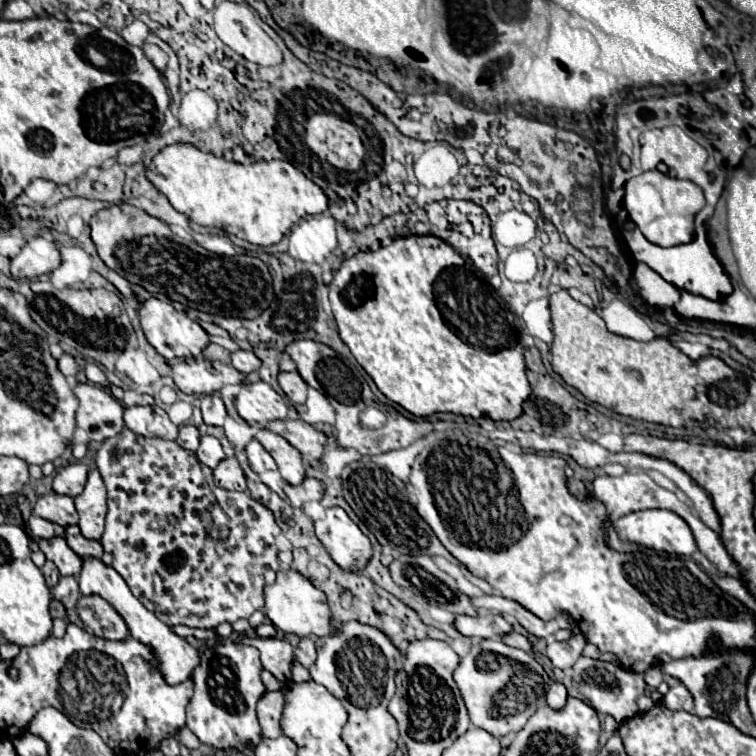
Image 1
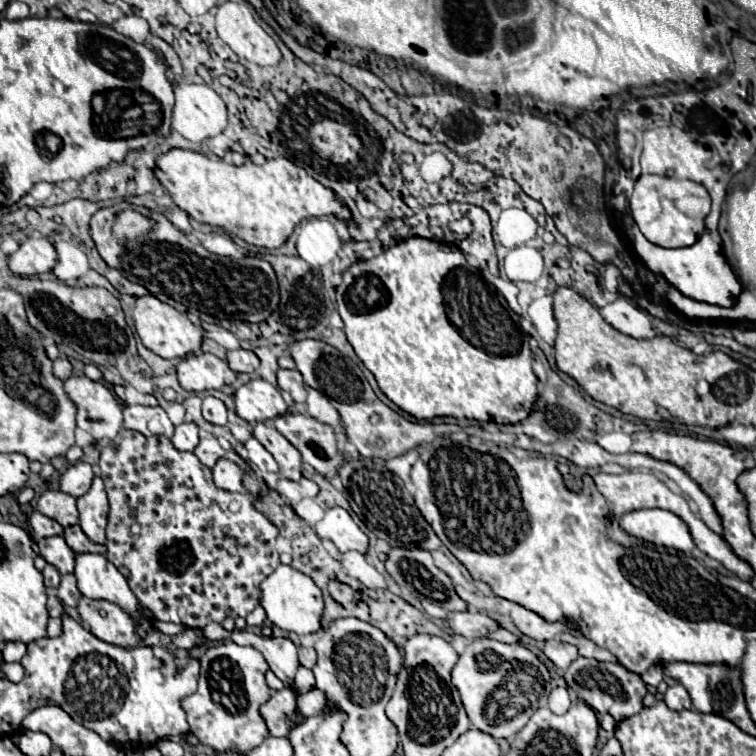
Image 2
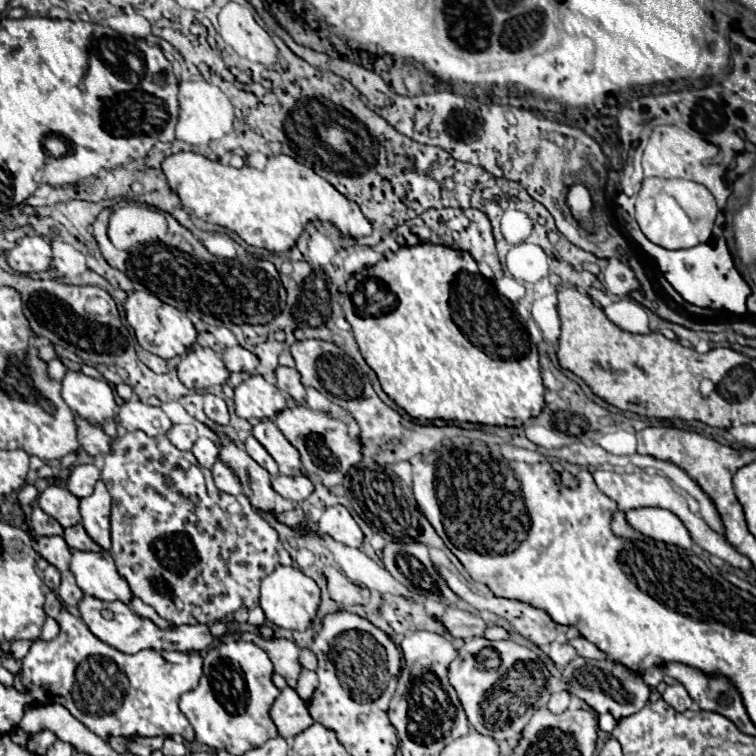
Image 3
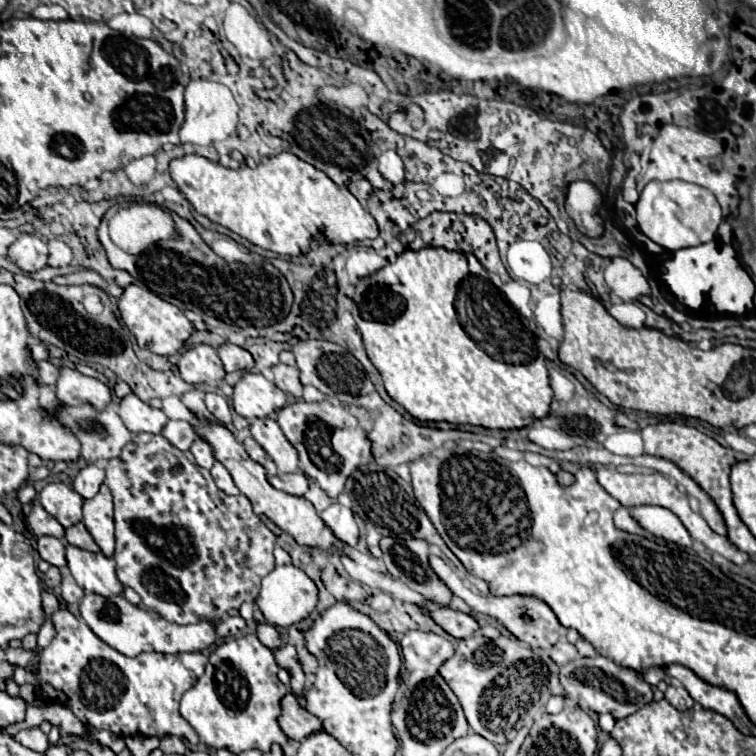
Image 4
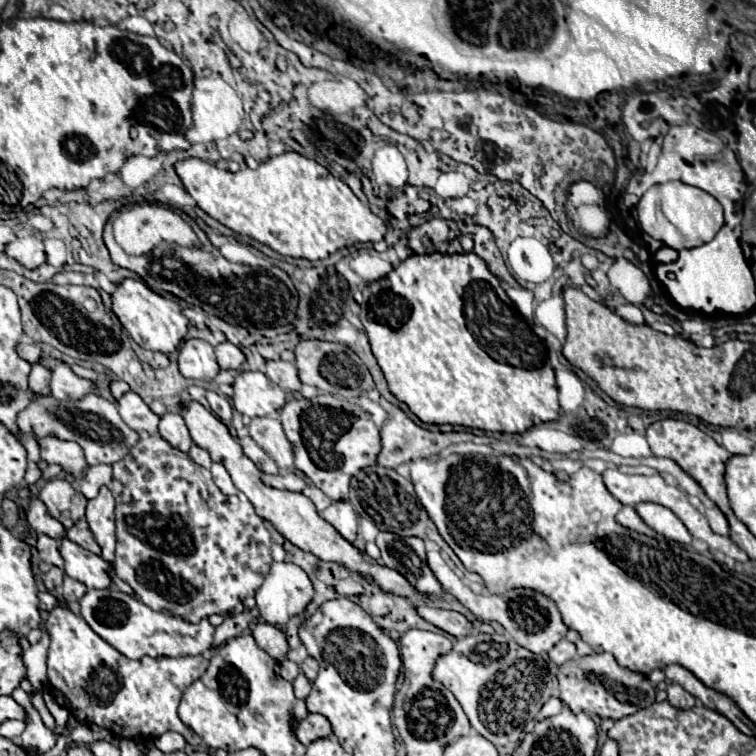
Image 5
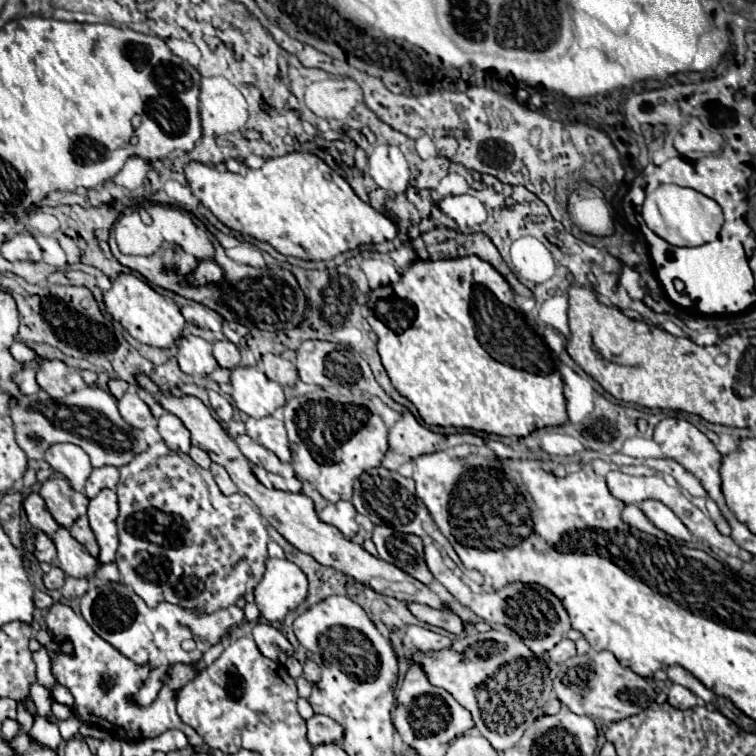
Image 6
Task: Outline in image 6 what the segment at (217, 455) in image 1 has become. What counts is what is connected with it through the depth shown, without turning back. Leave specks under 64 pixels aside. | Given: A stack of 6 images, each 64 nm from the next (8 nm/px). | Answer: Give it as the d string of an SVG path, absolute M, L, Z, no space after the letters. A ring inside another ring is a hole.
M192 446L192 450L188 452L190 454L190 458L198 464L198 466L202 466L202 468L210 468L210 464L212 464L212 460L210 460L210 456L202 450L202 448L196 448L196 446Z

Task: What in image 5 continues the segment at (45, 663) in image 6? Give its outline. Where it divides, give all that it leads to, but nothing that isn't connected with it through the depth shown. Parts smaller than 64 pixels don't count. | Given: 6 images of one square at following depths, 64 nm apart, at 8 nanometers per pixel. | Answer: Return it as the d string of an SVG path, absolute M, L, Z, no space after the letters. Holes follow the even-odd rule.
M48 634L44 638L24 650L24 662L28 668L28 680L38 690L48 690L48 676L46 676L46 656L48 656Z

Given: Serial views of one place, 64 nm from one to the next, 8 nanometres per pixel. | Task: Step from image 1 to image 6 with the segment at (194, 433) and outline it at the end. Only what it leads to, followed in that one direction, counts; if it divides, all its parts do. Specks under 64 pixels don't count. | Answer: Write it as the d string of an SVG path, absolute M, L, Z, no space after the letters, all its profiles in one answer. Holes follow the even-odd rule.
M166 412L158 418L158 432L170 450L184 454L190 450L190 432L174 414Z

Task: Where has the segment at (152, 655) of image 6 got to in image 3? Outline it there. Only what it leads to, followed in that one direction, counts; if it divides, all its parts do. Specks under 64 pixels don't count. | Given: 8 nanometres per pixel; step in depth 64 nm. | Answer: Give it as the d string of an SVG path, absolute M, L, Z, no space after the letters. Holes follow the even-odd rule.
M84 596L78 604L82 620L90 628L94 636L104 640L106 644L120 648L120 652L136 654L140 650L152 648L152 650L178 650L178 652L192 652L192 650L204 650L214 642L214 636L210 636L208 626L174 626L172 630L158 628L150 618L138 616L128 604L120 600L96 600L94 596Z

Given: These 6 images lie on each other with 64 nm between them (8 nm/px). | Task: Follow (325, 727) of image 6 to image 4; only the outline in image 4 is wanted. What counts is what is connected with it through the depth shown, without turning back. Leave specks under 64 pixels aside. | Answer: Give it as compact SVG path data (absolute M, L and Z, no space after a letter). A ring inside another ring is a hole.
M292 692L282 698L282 716L278 720L280 720L280 726L286 732L286 736L296 742L304 740L304 736L310 736L312 732L322 730L320 720L316 720L316 716L312 716L308 710L304 710Z

